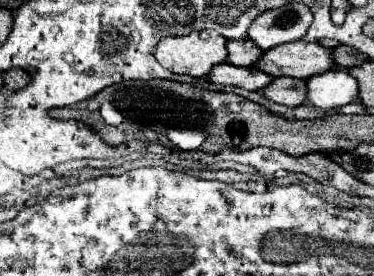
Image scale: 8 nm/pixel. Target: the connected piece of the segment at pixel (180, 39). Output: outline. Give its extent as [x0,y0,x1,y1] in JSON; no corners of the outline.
[154,30,226,78]

